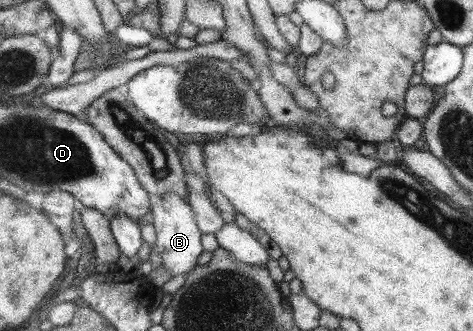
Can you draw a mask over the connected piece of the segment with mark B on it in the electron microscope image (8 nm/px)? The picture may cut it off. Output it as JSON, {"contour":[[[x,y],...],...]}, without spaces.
{"contour":[[[165,194],[158,199],[153,199],[153,208],[150,209],[148,220],[152,222],[156,230],[157,251],[162,259],[165,270],[171,276],[181,276],[188,274],[190,270],[198,266],[197,260],[203,252],[201,245],[201,234],[194,211],[187,199],[180,198],[175,194]]]}

